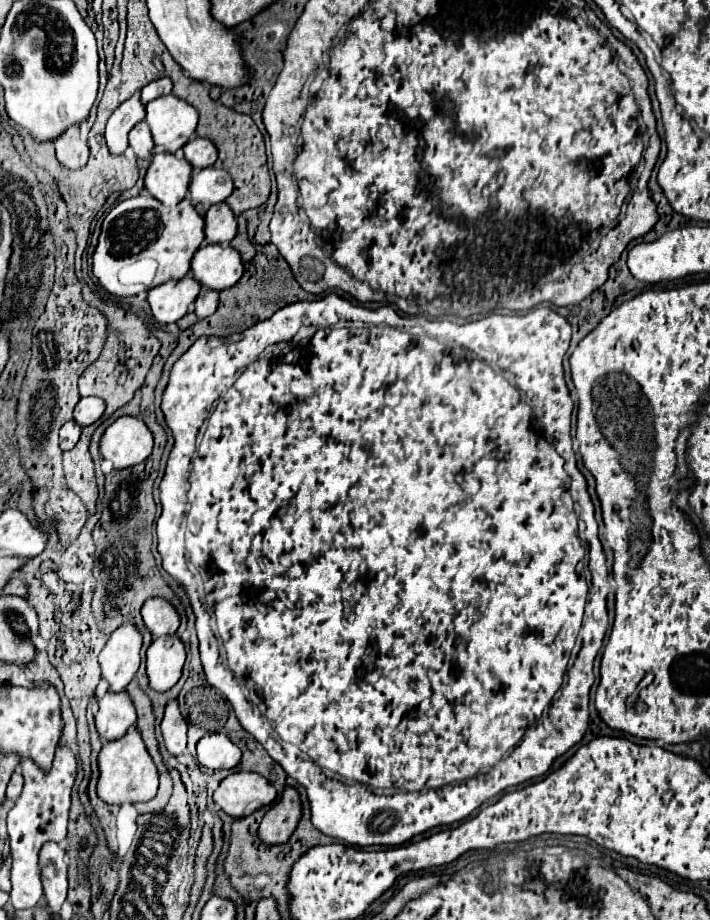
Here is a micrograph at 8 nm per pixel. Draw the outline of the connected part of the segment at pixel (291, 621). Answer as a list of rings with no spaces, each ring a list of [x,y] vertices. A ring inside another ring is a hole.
[[[330,293],[330,295],[326,295],[326,297],[322,297],[322,299],[316,299],[316,301],[298,301],[298,303],[290,303],[290,305],[286,305],[286,307],[282,307],[282,309],[278,309],[278,311],[276,311],[276,313],[274,313],[274,315],[272,315],[272,317],[270,317],[270,319],[264,319],[264,321],[258,321],[258,323],[256,323],[256,325],[252,325],[252,327],[250,327],[250,329],[246,329],[246,331],[242,331],[242,333],[238,333],[238,335],[230,335],[230,337],[200,337],[200,339],[198,339],[198,341],[194,341],[194,345],[192,345],[192,347],[190,347],[190,349],[188,349],[188,351],[186,351],[186,353],[184,353],[184,355],[180,355],[180,357],[178,357],[178,361],[176,361],[176,363],[174,363],[174,365],[172,365],[172,369],[170,369],[170,379],[168,379],[168,385],[166,385],[166,389],[164,389],[164,393],[162,393],[162,405],[160,405],[160,407],[162,407],[162,413],[164,413],[164,417],[166,417],[166,423],[168,423],[168,427],[170,427],[170,429],[172,429],[172,437],[174,437],[174,447],[172,447],[172,451],[170,451],[170,457],[168,457],[168,463],[166,463],[166,473],[164,473],[164,477],[162,477],[162,483],[160,483],[160,501],[162,501],[162,515],[160,515],[160,519],[158,519],[158,527],[156,527],[156,531],[158,531],[158,553],[160,553],[160,555],[162,555],[162,567],[164,567],[164,569],[166,569],[166,571],[168,571],[168,573],[170,573],[170,575],[172,575],[172,577],[174,577],[174,579],[176,579],[176,581],[178,581],[178,583],[180,583],[180,585],[182,585],[182,587],[184,587],[184,591],[186,591],[186,595],[188,595],[188,599],[190,599],[190,605],[192,605],[192,611],[194,611],[194,615],[196,615],[196,633],[198,633],[198,641],[200,641],[200,659],[202,659],[202,667],[204,667],[204,673],[206,673],[206,679],[208,679],[208,683],[210,683],[210,685],[212,685],[212,687],[214,687],[214,689],[218,689],[218,691],[220,691],[220,693],[222,693],[222,695],[224,695],[224,697],[226,697],[226,699],[228,699],[228,701],[230,701],[230,705],[232,705],[232,709],[234,709],[234,713],[236,713],[236,719],[238,719],[238,721],[240,721],[240,725],[242,725],[242,727],[244,727],[244,729],[246,729],[246,731],[248,731],[248,733],[252,733],[252,735],[254,735],[254,737],[256,737],[256,741],[260,741],[260,743],[262,743],[262,747],[264,747],[264,749],[266,749],[266,751],[268,751],[268,755],[270,755],[270,757],[272,757],[272,759],[274,759],[274,761],[278,761],[278,763],[280,763],[280,765],[282,765],[282,769],[284,769],[284,771],[286,771],[286,773],[288,773],[288,775],[290,775],[290,777],[294,777],[294,779],[296,779],[296,781],[298,781],[298,783],[300,783],[300,785],[302,785],[302,787],[304,787],[304,789],[306,789],[306,795],[308,795],[308,803],[310,803],[310,813],[312,813],[312,825],[314,825],[314,827],[316,827],[316,829],[318,829],[318,831],[320,831],[320,833],[324,833],[324,835],[328,835],[328,837],[334,837],[334,839],[340,839],[340,841],[346,841],[346,843],[348,843],[348,845],[356,845],[356,847],[368,847],[368,845],[402,845],[402,843],[406,843],[406,841],[410,841],[410,839],[412,839],[412,837],[414,837],[414,835],[420,835],[420,833],[426,833],[426,831],[428,831],[428,829],[432,829],[432,827],[438,827],[438,825],[450,825],[450,823],[456,823],[456,821],[462,821],[462,819],[466,819],[466,817],[468,817],[468,815],[470,815],[470,813],[472,813],[472,811],[476,811],[476,809],[478,809],[478,807],[480,807],[480,805],[482,805],[482,803],[484,803],[484,801],[488,801],[488,799],[492,799],[492,797],[494,797],[494,795],[498,795],[498,793],[502,793],[502,791],[504,791],[504,789],[508,789],[508,787],[514,787],[514,785],[520,785],[520,783],[524,783],[524,781],[528,781],[528,779],[534,779],[534,777],[540,777],[540,775],[544,775],[544,773],[546,773],[546,771],[548,771],[548,769],[550,769],[550,765],[552,765],[552,761],[554,761],[554,759],[556,759],[556,757],[560,757],[560,755],[562,755],[562,753],[566,753],[566,751],[568,751],[568,749],[570,749],[570,747],[572,747],[572,745],[574,745],[574,743],[578,743],[578,741],[580,741],[580,739],[582,739],[582,737],[584,737],[584,733],[586,733],[586,731],[588,731],[588,725],[590,725],[590,711],[588,711],[588,693],[590,693],[590,687],[592,687],[592,683],[594,683],[594,673],[592,673],[592,667],[594,667],[594,657],[596,657],[596,653],[598,653],[598,651],[600,651],[600,647],[602,647],[602,639],[604,639],[604,633],[606,633],[606,629],[608,629],[608,611],[606,611],[606,595],[608,595],[608,567],[606,567],[606,557],[604,557],[604,553],[602,553],[602,545],[600,545],[600,539],[598,539],[598,523],[596,523],[596,519],[594,519],[594,505],[592,505],[592,499],[590,499],[590,493],[588,493],[588,487],[586,487],[586,479],[584,479],[584,475],[582,475],[582,473],[580,473],[580,471],[578,471],[578,467],[576,467],[576,455],[574,455],[574,449],[572,449],[572,439],[570,439],[570,415],[572,415],[572,409],[574,409],[574,403],[572,403],[572,399],[570,399],[570,391],[568,391],[568,387],[566,387],[566,381],[564,381],[564,371],[562,371],[562,357],[564,357],[564,353],[566,353],[566,349],[568,349],[568,345],[570,345],[570,335],[572,335],[572,327],[570,327],[570,323],[568,323],[568,321],[566,321],[566,319],[564,319],[564,315],[562,315],[562,311],[560,311],[560,309],[564,309],[564,307],[558,307],[558,305],[554,305],[554,303],[548,303],[548,301],[542,301],[542,299],[538,299],[538,301],[536,301],[536,303],[538,303],[538,305],[536,305],[536,307],[532,307],[532,309],[528,309],[528,311],[516,311],[516,309],[512,309],[512,305],[510,305],[510,307],[508,307],[508,309],[506,309],[506,307],[502,307],[502,309],[498,309],[498,305],[496,305],[496,307],[494,307],[494,309],[492,309],[492,311],[488,311],[488,313],[486,313],[486,311],[484,311],[484,313],[478,313],[478,315],[468,315],[468,317],[460,317],[460,315],[450,315],[450,313],[448,313],[448,315],[440,315],[440,317],[424,317],[424,315],[418,315],[418,316],[416,316],[416,317],[415,317],[415,316],[401,316],[401,315],[399,315],[399,314],[398,314],[398,313],[397,313],[397,312],[396,312],[396,311],[395,311],[395,310],[394,310],[394,309],[393,309],[393,308],[392,308],[392,307],[390,307],[390,306],[388,306],[388,305],[387,305],[387,306],[382,306],[382,307],[381,307],[381,308],[379,308],[379,309],[376,309],[376,311],[370,311],[370,309],[368,309],[368,308],[366,308],[366,307],[356,307],[356,305],[354,305],[354,304],[352,304],[352,303],[350,303],[350,301],[346,301],[346,299],[342,299],[342,297],[338,297],[338,295],[336,295],[336,293]],[[344,321],[360,321],[360,323],[362,323],[362,325],[386,325],[386,327],[332,327],[332,325],[338,325],[338,323],[344,323]],[[302,325],[312,325],[312,327],[316,327],[316,331],[314,331],[314,335],[310,335],[310,337],[304,337],[304,339],[298,339],[298,329],[300,329],[300,327],[302,327]],[[414,325],[418,325],[418,327],[420,327],[420,325],[422,325],[422,327],[424,327],[424,329],[426,329],[426,331],[424,331],[424,329],[422,329],[422,333],[420,333],[420,335],[418,335],[418,327],[414,327]],[[532,413],[536,413],[536,417],[540,417],[540,423],[542,423],[542,425],[544,425],[544,427],[546,427],[546,431],[550,431],[550,435],[552,435],[552,437],[550,437],[550,435],[548,435],[548,433],[546,433],[546,431],[544,431],[544,429],[540,429],[540,427],[538,427],[538,425],[536,425],[536,421],[534,421],[534,415],[532,415]],[[206,417],[208,417],[208,427],[206,427],[206,431],[204,431],[204,437],[202,437],[202,441],[200,441],[200,445],[199,445],[199,446],[198,446],[198,448],[197,448],[197,454],[198,454],[198,455],[195,455],[195,457],[194,457],[194,463],[192,463],[192,455],[194,455],[194,451],[196,451],[196,437],[198,437],[198,431],[200,431],[200,425],[202,425],[202,423],[204,423],[204,421],[206,421]],[[188,475],[190,475],[190,491],[188,491],[188,503],[190,503],[190,509],[186,509],[186,489],[188,489]],[[578,631],[580,631],[580,637],[582,637],[582,649],[580,649],[580,653],[578,653],[578,657],[576,657],[576,661],[574,661],[574,665],[572,665],[572,667],[570,667],[570,671],[568,671],[568,677],[566,677],[566,681],[564,681],[564,685],[562,685],[562,677],[564,677],[564,673],[566,673],[566,667],[568,667],[568,659],[570,659],[570,651],[572,651],[572,647],[574,647],[574,643],[576,643],[576,637],[578,637]],[[560,685],[562,685],[562,688],[561,688],[561,691],[560,691],[560,693],[561,693],[561,694],[560,694],[560,696],[559,696],[559,697],[558,697],[558,698],[557,698],[557,699],[554,699],[554,701],[552,701],[552,697],[554,697],[554,693],[556,693],[556,691],[558,691],[558,689],[560,689]],[[550,701],[552,701],[552,707],[550,707],[550,713],[548,713],[548,719],[544,719],[544,721],[542,721],[542,723],[540,723],[540,725],[532,725],[532,723],[534,723],[534,721],[536,721],[536,719],[540,719],[540,715],[542,715],[542,711],[544,711],[544,707],[546,707],[546,705],[548,705],[548,703],[550,703]],[[286,733],[290,733],[290,735],[292,735],[292,733],[314,733],[314,749],[310,749],[310,753],[306,753],[306,755],[304,755],[304,753],[302,753],[302,745],[300,745],[300,741],[294,741],[294,743],[292,743],[292,741],[286,741],[286,739],[284,739],[284,737],[282,737],[282,735],[286,735]]]

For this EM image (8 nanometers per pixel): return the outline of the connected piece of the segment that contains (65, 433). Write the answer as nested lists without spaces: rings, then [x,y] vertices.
[[[76,421],[64,423],[62,429],[60,429],[60,449],[62,449],[62,451],[72,449],[72,447],[78,443],[80,431],[82,431],[82,427],[80,427]]]

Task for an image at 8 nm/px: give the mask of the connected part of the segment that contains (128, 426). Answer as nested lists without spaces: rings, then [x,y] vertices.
[[[130,415],[118,417],[112,425],[106,427],[106,431],[100,439],[100,455],[102,455],[102,459],[110,461],[114,465],[114,469],[132,467],[132,465],[144,461],[150,453],[152,453],[152,433],[148,431],[146,423],[140,417],[130,417]]]

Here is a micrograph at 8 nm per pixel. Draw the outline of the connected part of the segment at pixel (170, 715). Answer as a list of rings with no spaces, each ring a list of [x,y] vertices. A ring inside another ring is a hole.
[[[176,699],[166,705],[166,713],[162,719],[162,737],[166,743],[166,749],[172,755],[182,755],[186,749],[186,721],[182,719],[178,711]]]

